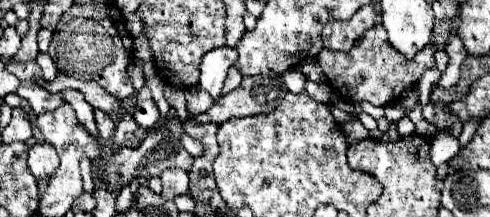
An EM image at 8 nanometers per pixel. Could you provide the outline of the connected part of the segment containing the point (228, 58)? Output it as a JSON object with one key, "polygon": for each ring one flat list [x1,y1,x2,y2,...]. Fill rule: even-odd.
{"polygon":[[219,47,215,51,209,51,205,53,203,61,201,61,201,81,199,85,213,97,213,99,219,99,221,95,221,87,223,87,223,81,227,77,227,69,235,63,235,55,237,55,237,49,233,47]]}

